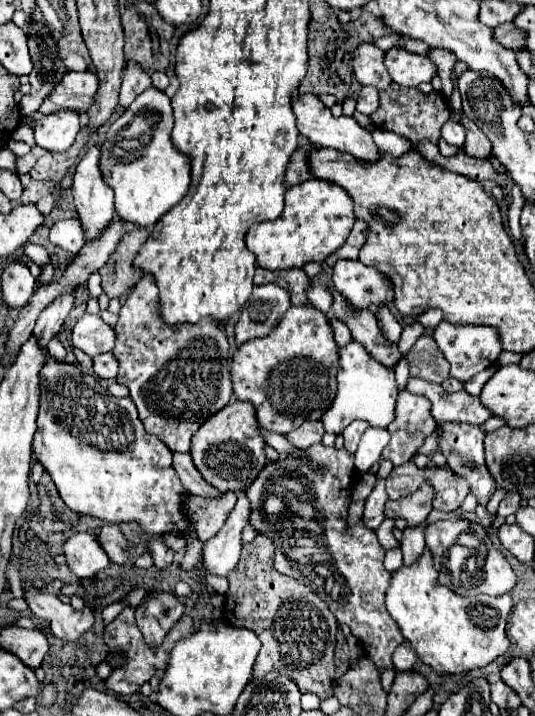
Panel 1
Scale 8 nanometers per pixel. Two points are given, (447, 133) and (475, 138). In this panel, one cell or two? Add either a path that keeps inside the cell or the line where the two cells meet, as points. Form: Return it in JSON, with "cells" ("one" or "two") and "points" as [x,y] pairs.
{"cells":"two","points":[[452,118],[453,121],[458,121],[466,129],[465,142],[462,148]]}

